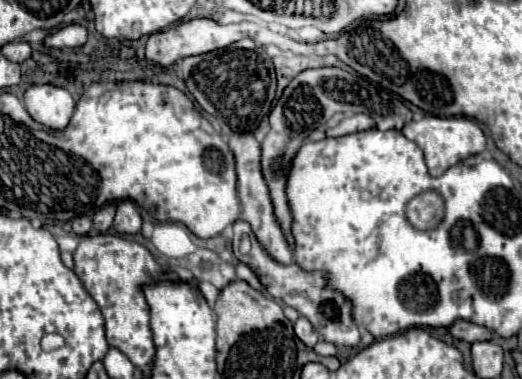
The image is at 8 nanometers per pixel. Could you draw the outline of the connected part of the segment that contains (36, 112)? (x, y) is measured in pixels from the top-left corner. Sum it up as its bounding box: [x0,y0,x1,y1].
[24,84,74,130]

